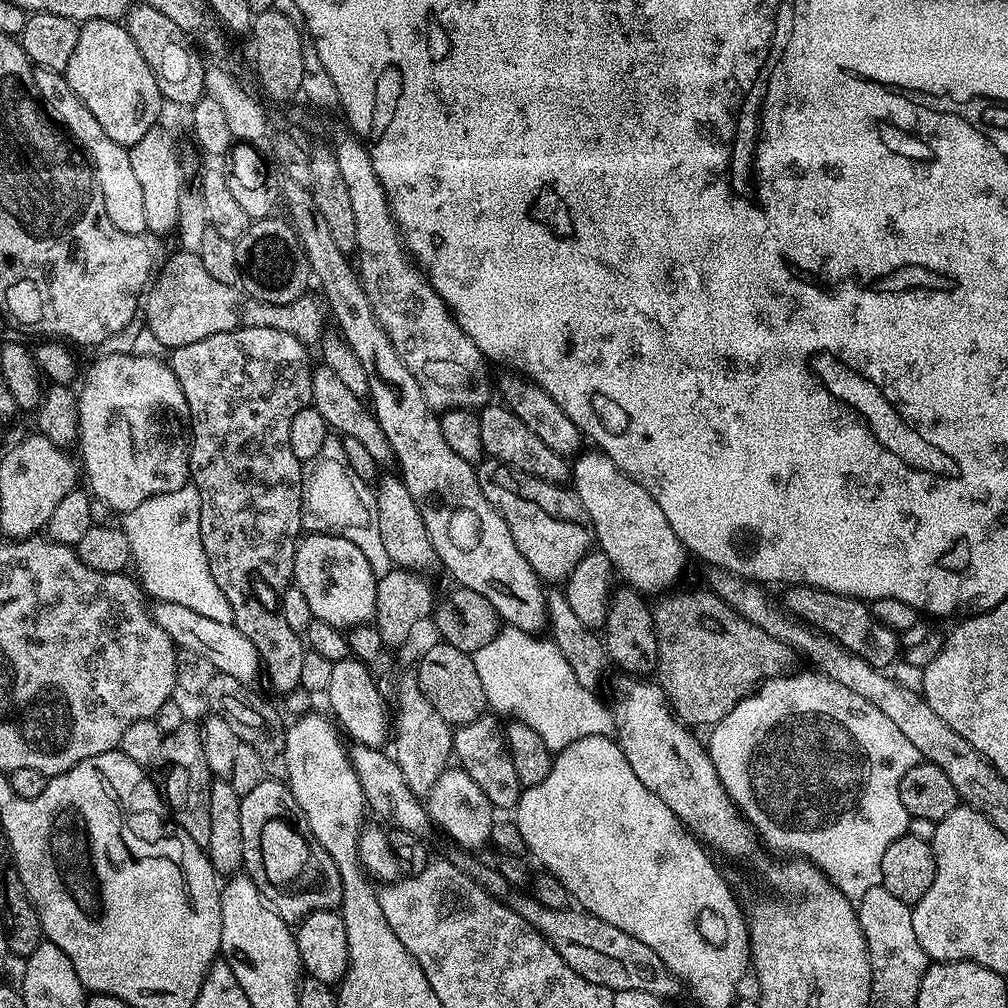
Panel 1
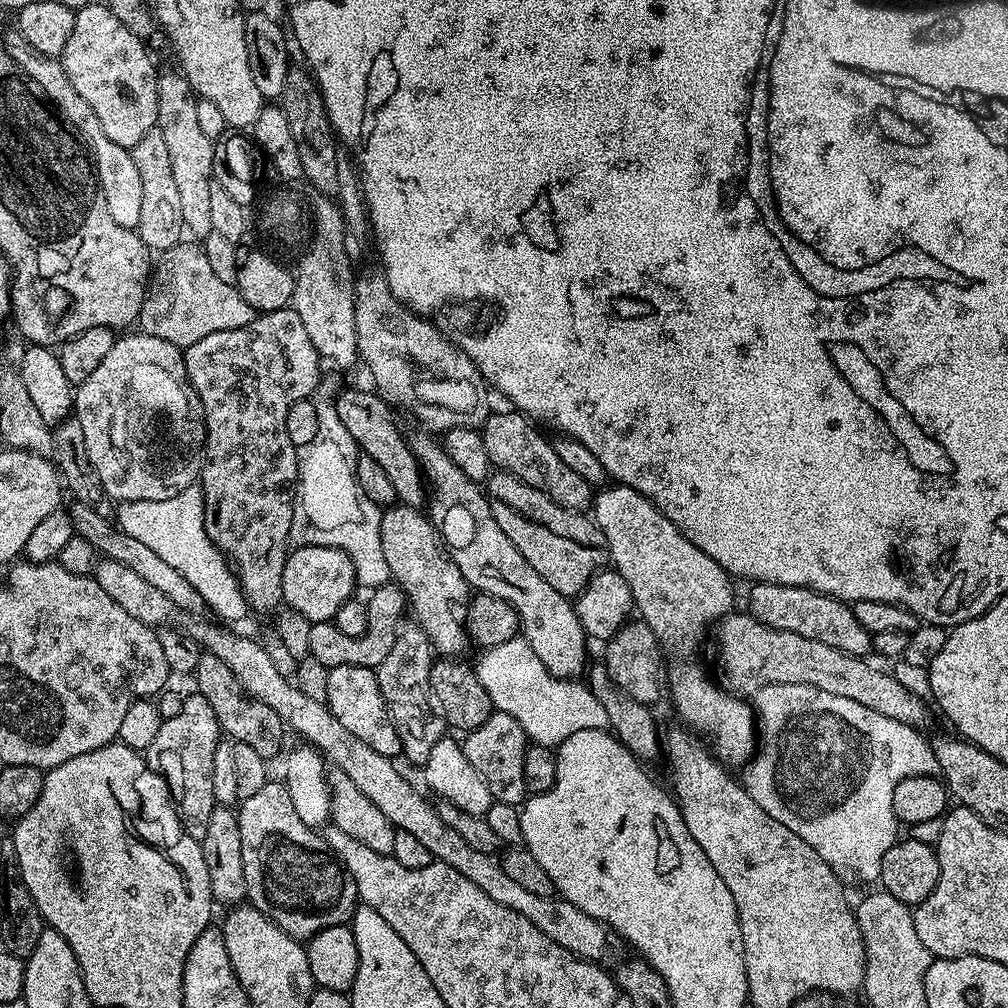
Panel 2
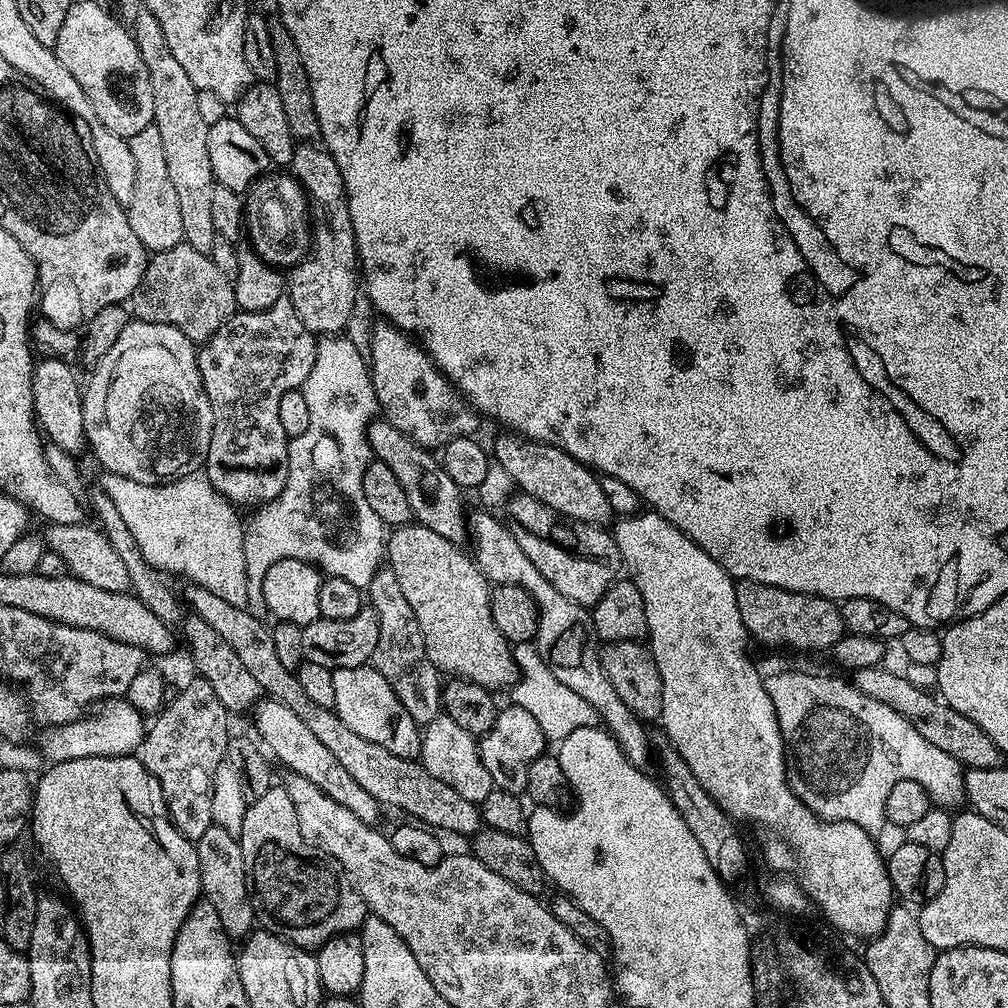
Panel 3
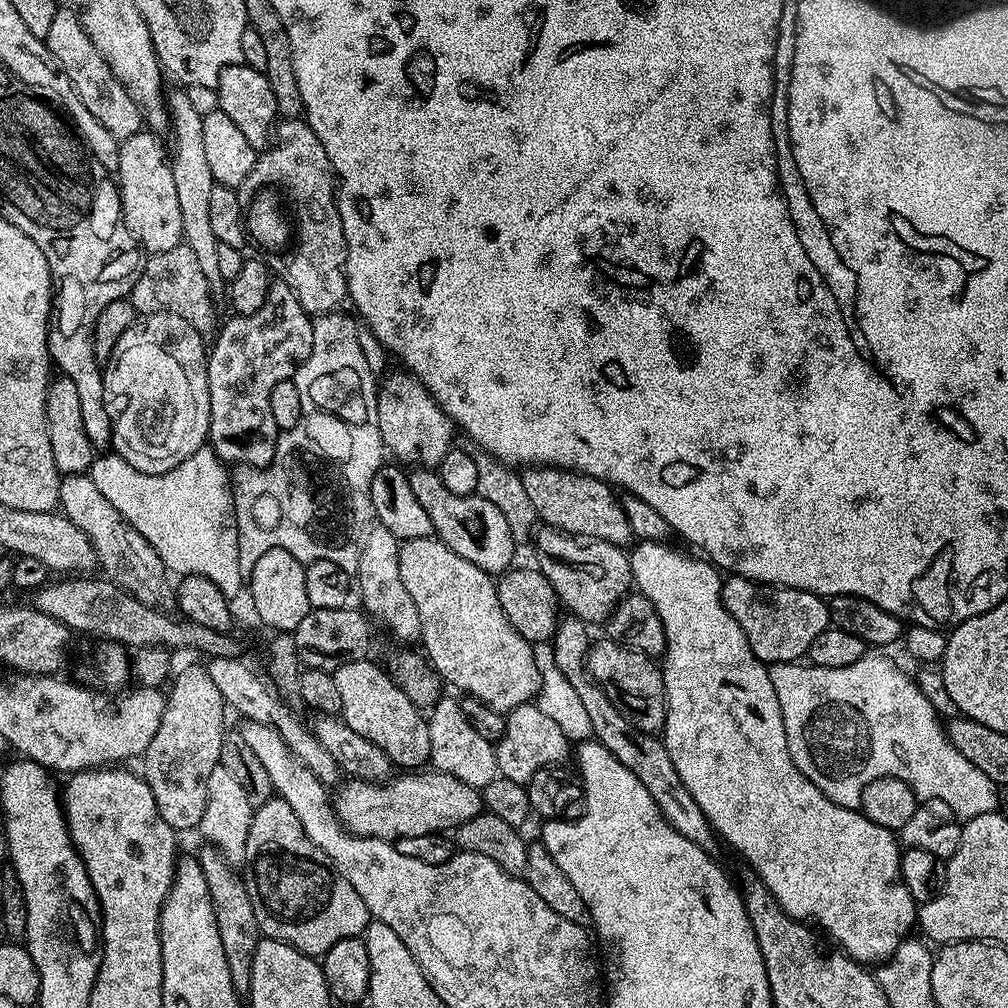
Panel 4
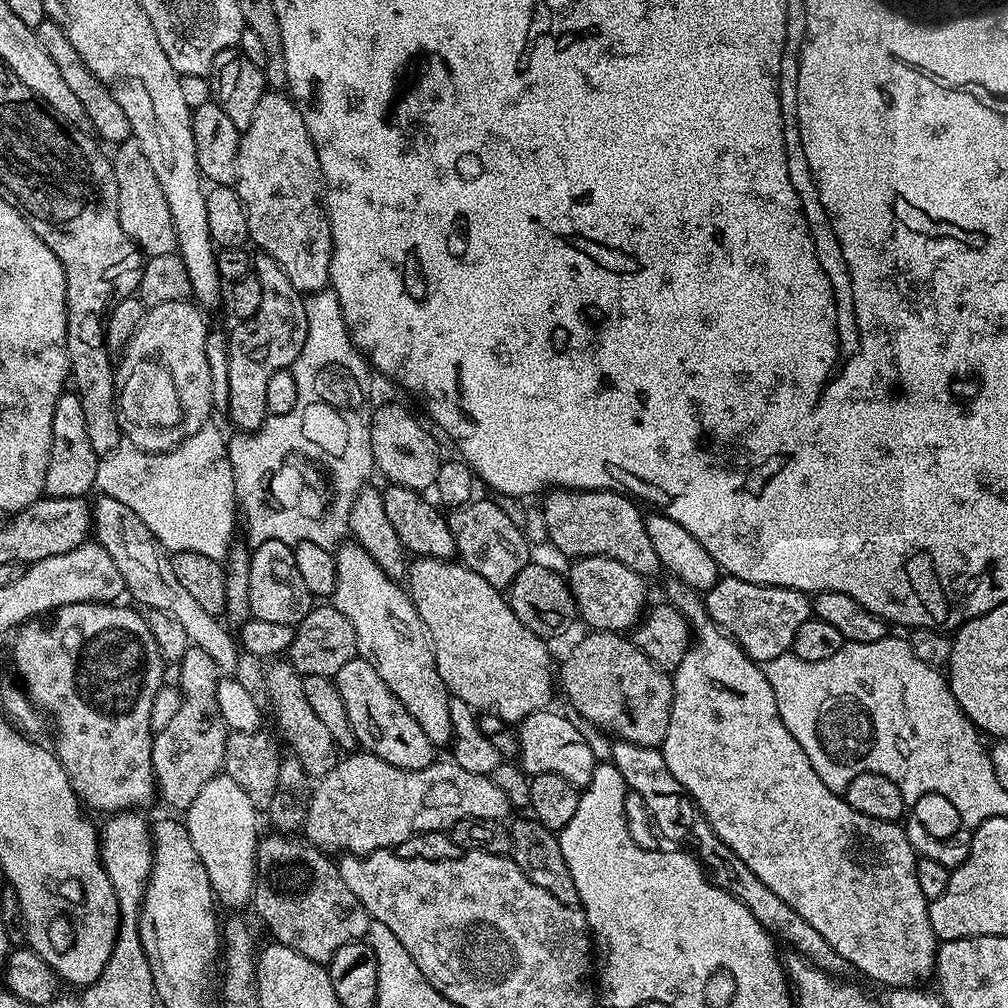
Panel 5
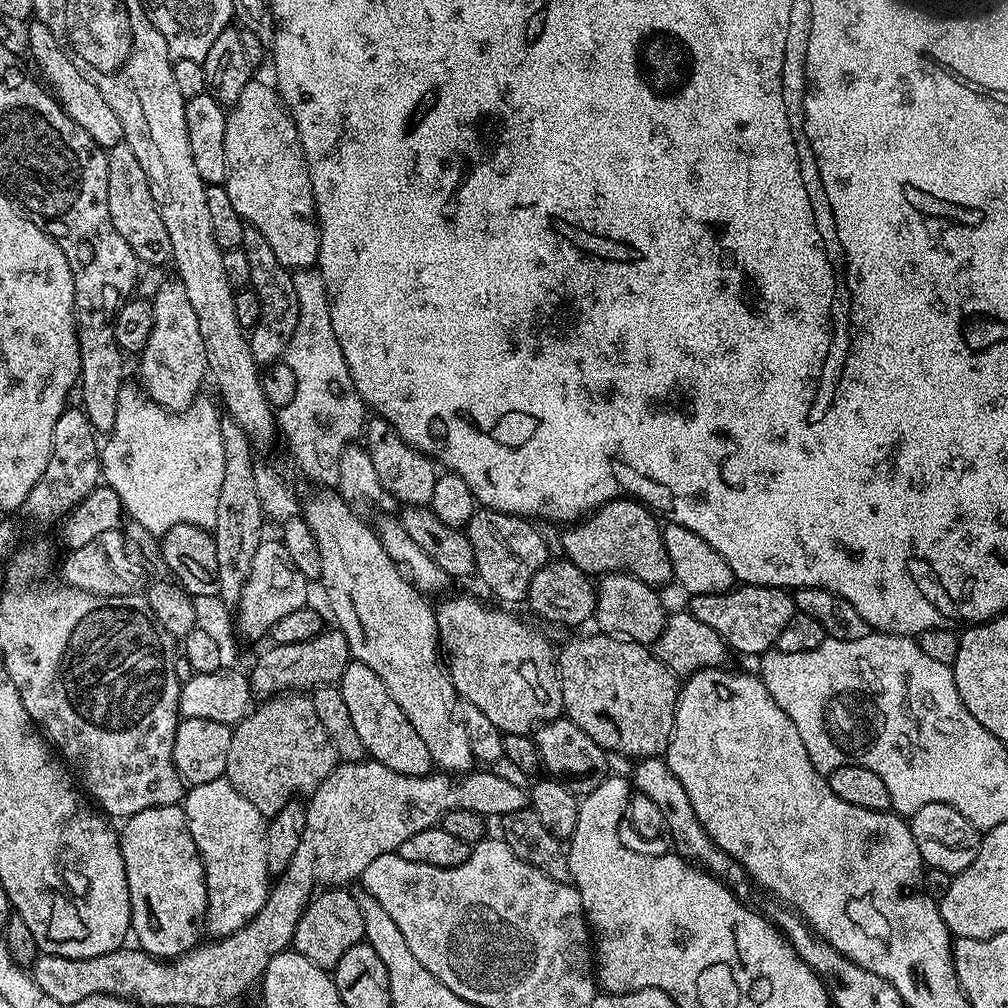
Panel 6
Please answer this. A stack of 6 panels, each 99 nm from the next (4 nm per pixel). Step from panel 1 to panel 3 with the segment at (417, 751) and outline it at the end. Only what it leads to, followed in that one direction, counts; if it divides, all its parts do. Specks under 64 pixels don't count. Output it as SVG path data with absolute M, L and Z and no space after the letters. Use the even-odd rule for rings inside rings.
M381 567L374 578L368 583L366 589L367 603L378 614L378 646L374 657L374 666L390 682L394 694L406 706L410 718L414 718L417 724L423 726L431 722L442 708L442 680L438 675L438 669L432 665L426 654L426 642L422 630L418 626L418 618L414 618L414 610L410 610L410 602L406 602L406 594L402 594L402 586L398 586L398 578L392 573L391 567Z

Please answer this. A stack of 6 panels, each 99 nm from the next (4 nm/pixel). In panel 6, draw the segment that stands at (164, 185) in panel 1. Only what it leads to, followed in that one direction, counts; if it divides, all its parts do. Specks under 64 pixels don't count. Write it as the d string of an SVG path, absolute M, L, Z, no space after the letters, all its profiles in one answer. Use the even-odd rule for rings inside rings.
M126 143L107 149L107 153L108 205L110 222L114 222L114 230L122 234L122 239L128 243L130 250L134 250L136 259L141 265L167 265L172 258L170 234L166 234L166 222L162 222L162 214L154 202L154 194L150 194L146 170L142 170L134 150L130 150L130 146Z

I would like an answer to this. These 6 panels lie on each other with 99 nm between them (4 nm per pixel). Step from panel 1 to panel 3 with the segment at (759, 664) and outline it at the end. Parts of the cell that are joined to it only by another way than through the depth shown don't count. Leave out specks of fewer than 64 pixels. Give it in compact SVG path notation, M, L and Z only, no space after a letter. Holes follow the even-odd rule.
M884 666L874 668L863 668L861 672L855 673L855 683L869 696L873 696L878 702L890 706L898 714L902 714L926 738L926 742L934 742L938 750L946 750L962 766L968 768L999 768L1005 763L1005 753L999 745L982 730L976 722L970 722L964 714L958 714L958 710L944 703L943 699L935 695L927 696L916 684L911 684L904 676L895 676L887 672Z

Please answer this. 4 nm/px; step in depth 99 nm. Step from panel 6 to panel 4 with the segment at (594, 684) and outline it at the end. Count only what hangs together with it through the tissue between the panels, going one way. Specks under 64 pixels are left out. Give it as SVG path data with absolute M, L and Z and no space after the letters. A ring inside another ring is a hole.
M601 638L589 647L587 665L596 683L603 684L605 692L623 705L636 727L653 734L663 729L668 709L664 704L664 673L653 657L643 656L632 648L623 648L610 639Z

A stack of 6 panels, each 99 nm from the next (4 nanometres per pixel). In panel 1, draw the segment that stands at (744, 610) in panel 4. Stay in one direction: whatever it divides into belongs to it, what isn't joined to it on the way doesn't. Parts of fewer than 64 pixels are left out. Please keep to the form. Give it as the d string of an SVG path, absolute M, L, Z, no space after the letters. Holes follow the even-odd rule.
M797 584L789 587L782 600L783 607L797 621L807 627L824 633L831 640L836 640L847 652L853 652L868 664L873 664L878 670L887 669L887 664L898 656L898 636L882 622L872 617L871 607L865 601L857 600L855 596L843 596L827 592L821 588L811 588L808 584Z

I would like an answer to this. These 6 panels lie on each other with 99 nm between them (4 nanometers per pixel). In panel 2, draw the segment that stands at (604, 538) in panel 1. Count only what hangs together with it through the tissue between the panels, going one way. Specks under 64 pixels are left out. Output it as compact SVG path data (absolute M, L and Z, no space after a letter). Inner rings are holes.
M613 483L595 493L594 519L608 543L611 567L630 586L639 619L654 630L667 655L669 652L674 659L684 660L666 672L666 684L672 687L672 704L680 715L679 723L693 733L708 736L707 743L716 759L729 769L747 765L758 748L758 721L753 705L708 680L698 665L688 661L699 650L704 635L707 632L709 635L713 625L733 611L733 577L710 554L702 554L638 490L624 484Z

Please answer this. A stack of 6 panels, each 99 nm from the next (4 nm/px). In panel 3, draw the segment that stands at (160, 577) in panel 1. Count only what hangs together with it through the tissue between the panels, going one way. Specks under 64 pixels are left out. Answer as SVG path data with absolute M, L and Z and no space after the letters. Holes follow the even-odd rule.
M185 474L162 484L134 482L127 476L105 475L102 489L110 496L145 559L161 573L185 576L231 604L247 605L248 575L244 530L227 496L218 492L207 475Z

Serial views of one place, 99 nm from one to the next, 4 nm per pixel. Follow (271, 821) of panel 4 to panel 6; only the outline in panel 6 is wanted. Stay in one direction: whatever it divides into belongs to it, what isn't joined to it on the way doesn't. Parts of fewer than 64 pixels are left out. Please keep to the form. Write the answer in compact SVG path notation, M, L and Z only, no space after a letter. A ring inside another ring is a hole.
M337 886L321 891L308 901L308 907L304 909L304 913L300 915L300 921L296 924L296 929L292 935L291 947L306 958L310 958L310 962L314 962L319 968L334 970L338 966L342 954L346 954L346 950L350 950L350 946L361 943L363 940L364 915L358 906L356 896L353 893L348 893L348 890L343 887Z

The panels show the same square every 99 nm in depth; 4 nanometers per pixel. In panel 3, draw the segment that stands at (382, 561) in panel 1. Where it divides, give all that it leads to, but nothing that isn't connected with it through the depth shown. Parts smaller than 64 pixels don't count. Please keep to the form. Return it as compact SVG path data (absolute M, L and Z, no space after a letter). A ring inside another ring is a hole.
M324 334L316 341L316 357L314 358L314 366L310 366L310 374L306 378L306 382L302 385L302 391L306 398L306 407L310 409L310 426L306 426L306 430L301 436L293 436L288 442L288 459L286 461L286 469L288 468L288 477L284 480L284 489L280 492L280 497L273 504L265 506L261 512L256 512L252 516L252 521L247 521L244 530L244 557L246 558L246 574L248 575L249 589L256 590L260 586L260 578L264 569L269 568L274 562L278 562L282 558L298 558L305 560L307 564L315 564L322 569L328 576L337 576L338 578L346 578L346 582L350 582L350 586L364 590L367 589L368 583L374 578L374 574L381 567L382 561L386 556L386 526L378 518L378 514L374 514L374 510L370 510L370 502L366 502L366 498L362 494L362 478L366 474L366 466L371 464L374 457L372 455L372 447L368 445L368 425L372 423L378 412L376 395L374 394L374 386L372 385L372 374L369 365L366 363L366 356L356 349L356 344L352 340L347 340L344 334Z

